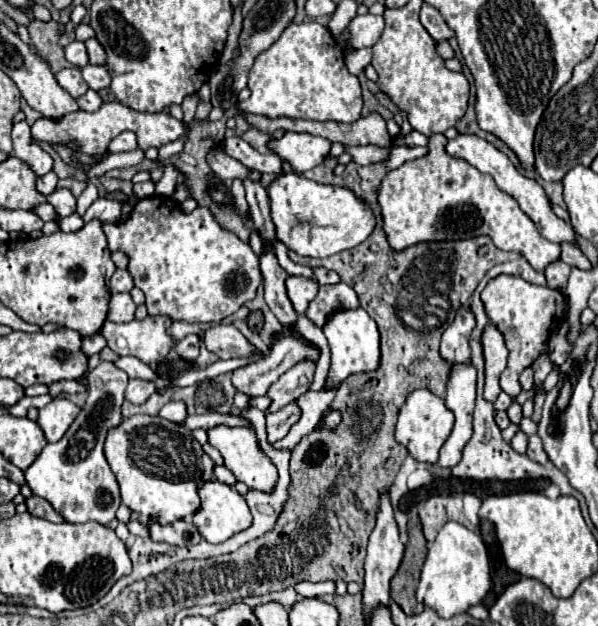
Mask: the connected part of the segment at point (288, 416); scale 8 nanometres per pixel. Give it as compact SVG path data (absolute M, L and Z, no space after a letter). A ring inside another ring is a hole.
M296 402L272 412L266 416L266 422L268 422L268 440L270 442L278 442L282 440L288 430L298 422L298 416L300 416L300 408Z

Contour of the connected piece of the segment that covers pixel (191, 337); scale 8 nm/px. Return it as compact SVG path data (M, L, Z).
M188 334L186 338L182 338L176 344L176 352L184 358L184 360L196 360L200 354L200 338L196 334Z

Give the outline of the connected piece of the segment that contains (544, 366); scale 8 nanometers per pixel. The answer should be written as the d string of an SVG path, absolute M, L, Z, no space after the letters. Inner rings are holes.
M544 352L544 354L540 354L538 356L538 360L532 364L532 370L534 370L534 378L536 378L536 382L542 382L546 376L548 376L548 372L552 370L552 362L548 360L548 354Z

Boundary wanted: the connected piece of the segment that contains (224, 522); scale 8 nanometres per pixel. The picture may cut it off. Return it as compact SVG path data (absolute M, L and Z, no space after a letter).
M212 480L200 488L200 512L196 512L194 526L210 544L220 544L252 524L250 508L234 488Z

